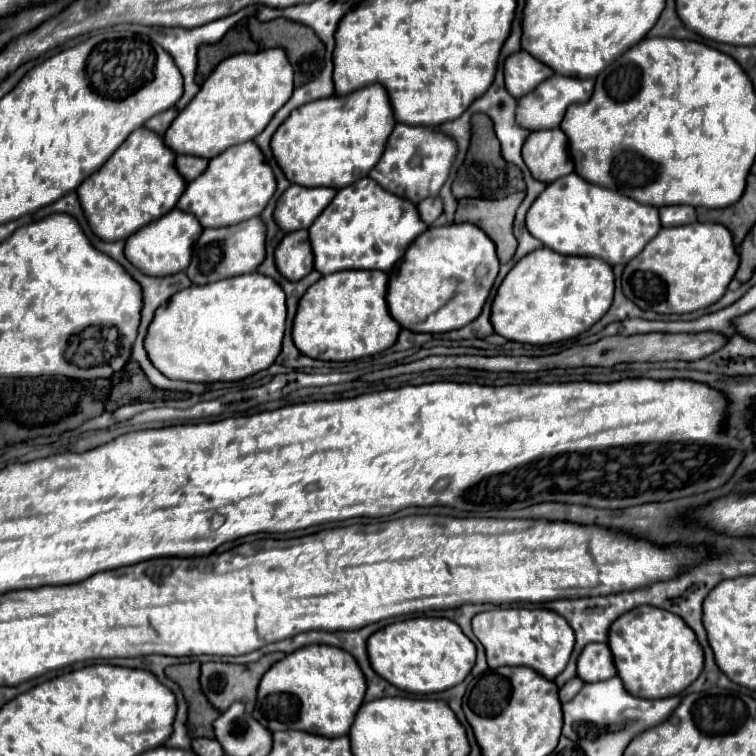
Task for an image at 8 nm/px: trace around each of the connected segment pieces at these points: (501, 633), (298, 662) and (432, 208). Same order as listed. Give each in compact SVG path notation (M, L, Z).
M499 608L481 612L473 618L473 632L485 646L489 668L527 666L549 680L555 680L563 672L575 644L575 632L567 626L565 618L545 608Z
M309 644L265 672L253 716L271 732L305 730L319 736L345 736L363 702L365 690L367 682L351 654L327 644Z
M439 196L437 198L425 198L423 202L417 204L417 208L419 208L423 222L433 224L443 214L443 200Z

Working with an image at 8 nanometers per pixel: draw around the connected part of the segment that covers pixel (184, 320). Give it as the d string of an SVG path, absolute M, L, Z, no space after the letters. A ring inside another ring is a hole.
M251 272L235 278L211 282L207 286L189 286L171 296L165 306L159 306L145 338L145 348L151 362L173 380L187 382L233 382L253 376L259 370L269 368L281 354L281 342L285 334L287 306L283 288L269 276Z

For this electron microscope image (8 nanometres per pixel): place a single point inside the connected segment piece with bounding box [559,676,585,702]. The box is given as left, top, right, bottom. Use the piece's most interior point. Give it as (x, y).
(575, 684)

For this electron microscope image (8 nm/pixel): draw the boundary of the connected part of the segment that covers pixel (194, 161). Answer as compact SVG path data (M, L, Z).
M177 156L177 170L181 176L185 176L187 182L195 180L203 170L207 170L209 160L199 158L199 156Z

